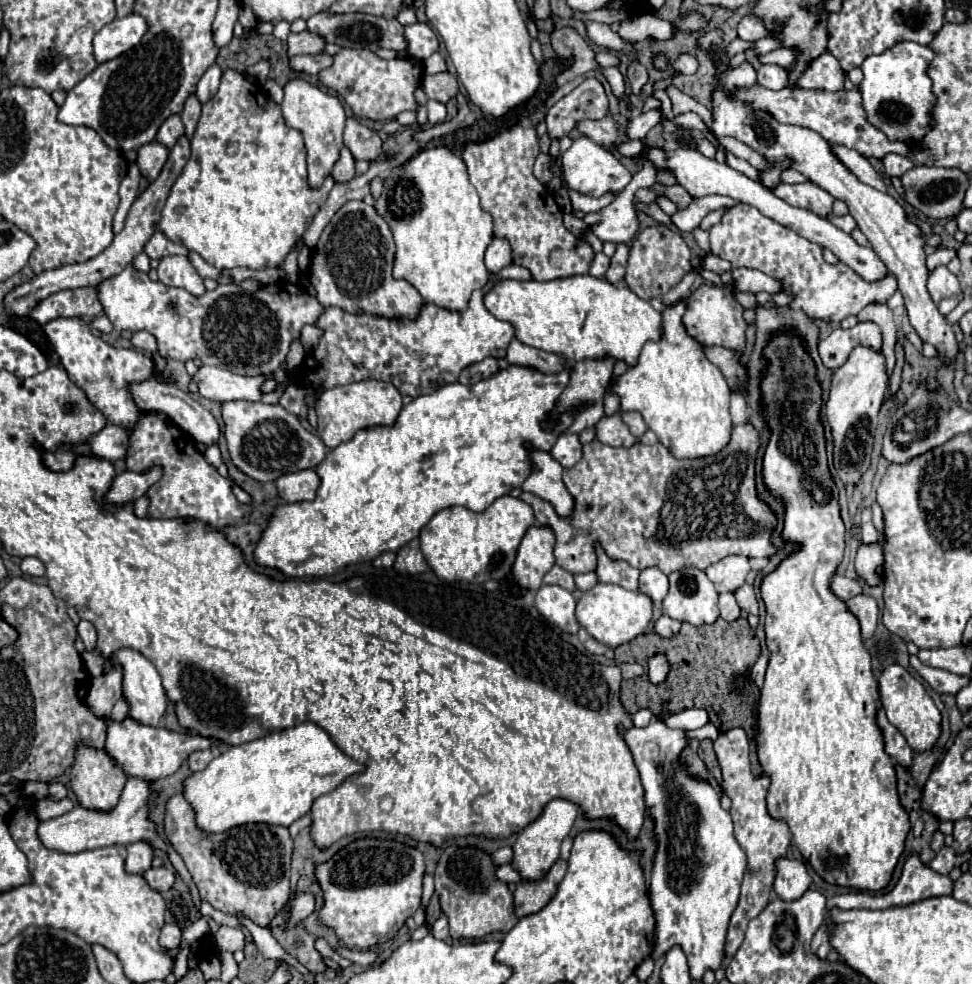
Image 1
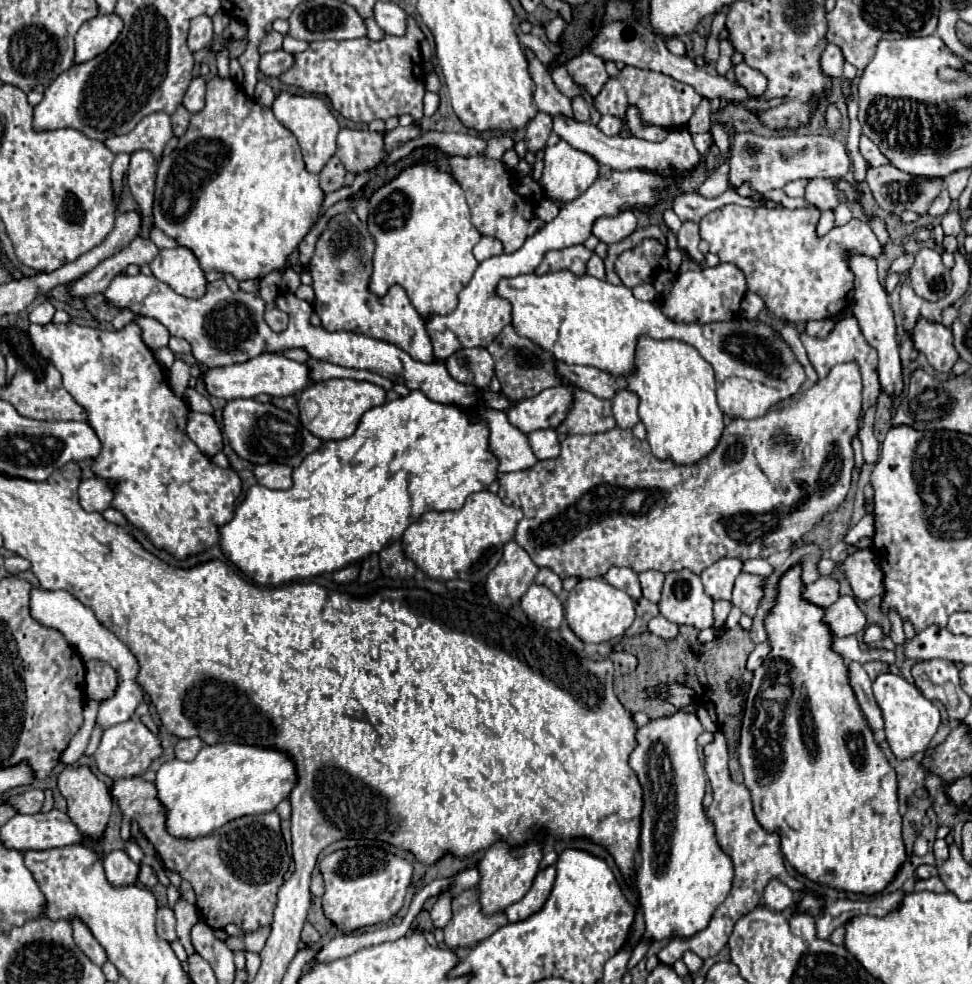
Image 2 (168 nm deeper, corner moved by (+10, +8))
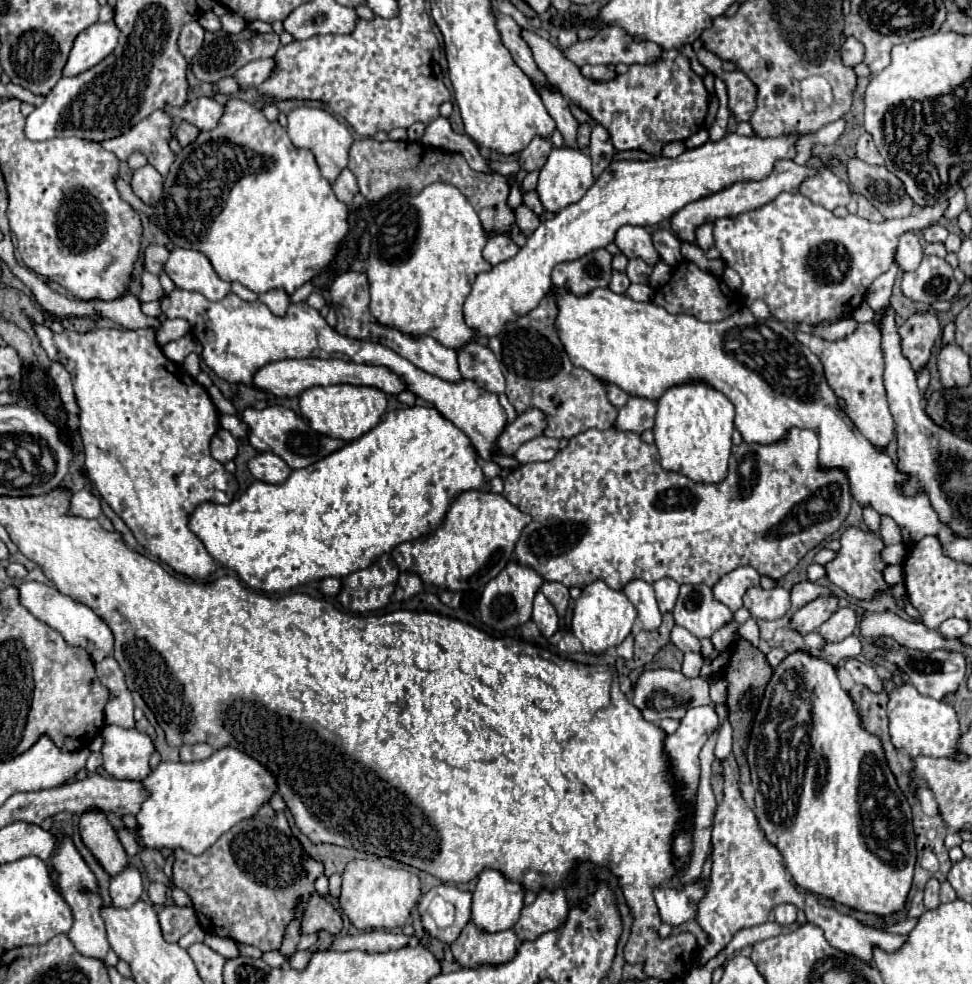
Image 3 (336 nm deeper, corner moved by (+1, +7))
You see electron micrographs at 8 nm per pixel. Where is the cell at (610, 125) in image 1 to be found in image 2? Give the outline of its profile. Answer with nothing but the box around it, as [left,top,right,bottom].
[524,48,572,116]

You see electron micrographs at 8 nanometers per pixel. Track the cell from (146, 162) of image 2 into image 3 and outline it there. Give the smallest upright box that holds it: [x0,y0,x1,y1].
[131,165,163,205]

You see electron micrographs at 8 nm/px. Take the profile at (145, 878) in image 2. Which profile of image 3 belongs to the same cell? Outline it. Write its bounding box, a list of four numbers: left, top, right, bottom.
[149,881,167,905]

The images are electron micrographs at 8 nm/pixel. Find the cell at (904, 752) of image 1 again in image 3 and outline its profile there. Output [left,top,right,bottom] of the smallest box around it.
[845,659,883,693]

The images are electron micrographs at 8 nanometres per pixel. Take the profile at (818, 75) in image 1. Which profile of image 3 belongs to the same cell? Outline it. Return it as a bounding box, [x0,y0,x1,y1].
[841,37,865,67]

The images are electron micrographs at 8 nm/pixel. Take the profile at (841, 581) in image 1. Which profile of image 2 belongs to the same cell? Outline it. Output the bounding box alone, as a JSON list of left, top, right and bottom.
[802,576,840,608]

